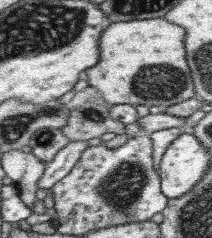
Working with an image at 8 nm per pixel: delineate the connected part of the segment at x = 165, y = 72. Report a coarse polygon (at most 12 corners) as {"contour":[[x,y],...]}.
{"contour":[[110,23],[89,85],[112,105],[196,97],[184,28]]}

